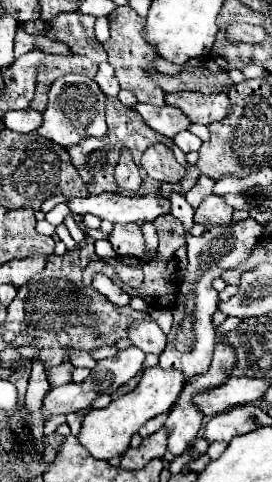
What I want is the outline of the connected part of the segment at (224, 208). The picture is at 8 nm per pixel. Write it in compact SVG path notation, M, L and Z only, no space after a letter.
M211 195L207 201L203 201L203 205L199 205L199 209L195 209L195 223L203 223L207 227L225 225L231 221L231 215L233 207L227 205L223 197Z

